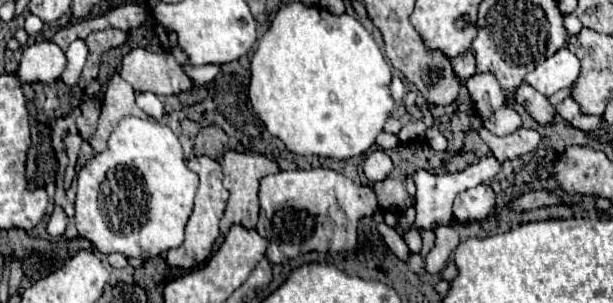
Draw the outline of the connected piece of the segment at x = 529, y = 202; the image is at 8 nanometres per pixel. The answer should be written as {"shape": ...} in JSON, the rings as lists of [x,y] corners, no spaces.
{"shape":[[[527,192],[523,194],[519,200],[515,200],[511,204],[513,210],[521,212],[521,210],[533,210],[533,208],[541,208],[541,206],[553,206],[553,204],[559,204],[561,200],[555,196],[555,194],[549,194],[549,192]]]}

